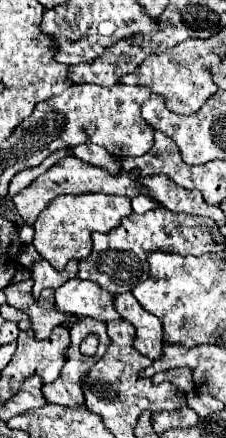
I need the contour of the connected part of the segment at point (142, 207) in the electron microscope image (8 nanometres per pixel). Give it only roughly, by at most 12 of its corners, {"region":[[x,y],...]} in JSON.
{"region":[[138,194],[132,198],[136,214],[144,214],[158,204],[150,196]]}

